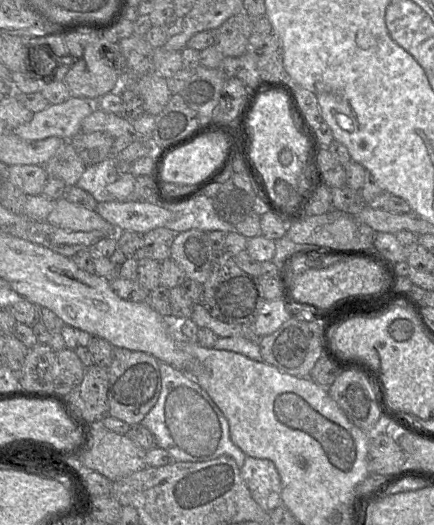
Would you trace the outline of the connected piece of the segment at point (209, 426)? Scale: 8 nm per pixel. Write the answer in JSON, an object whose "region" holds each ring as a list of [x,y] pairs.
{"region":[[[160,362],[161,390],[157,403],[140,424],[155,437],[157,447],[165,449],[176,462],[201,462],[222,455],[231,456],[241,469],[246,455],[230,436],[223,412],[198,382],[170,364]]]}

